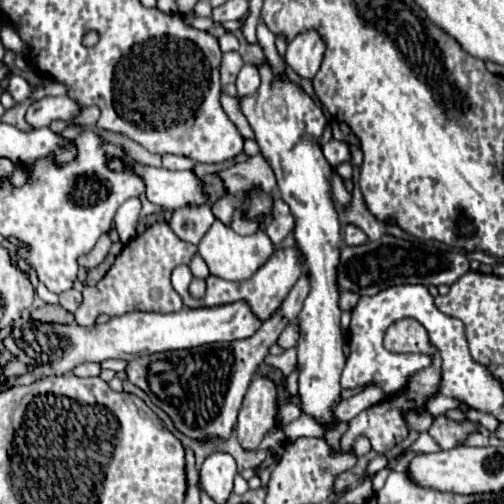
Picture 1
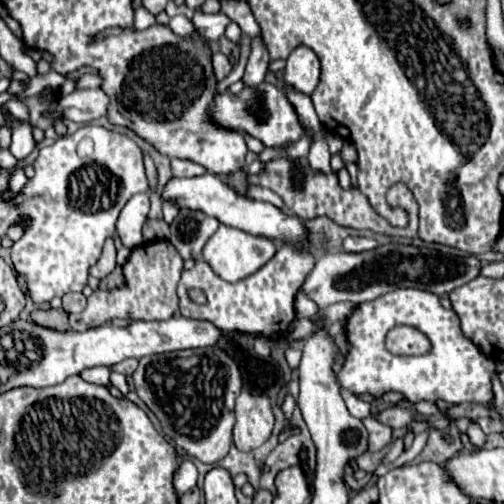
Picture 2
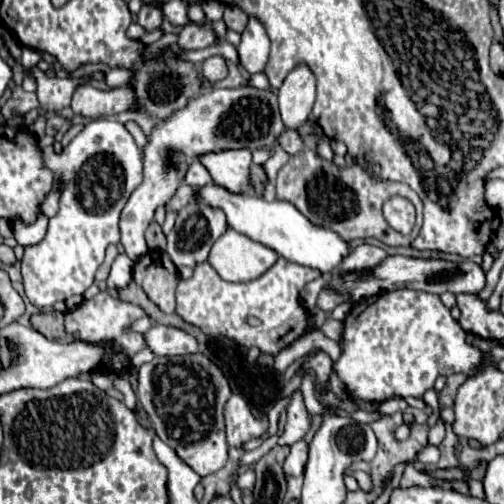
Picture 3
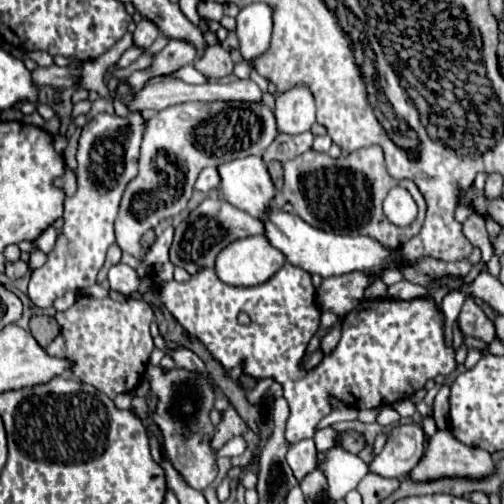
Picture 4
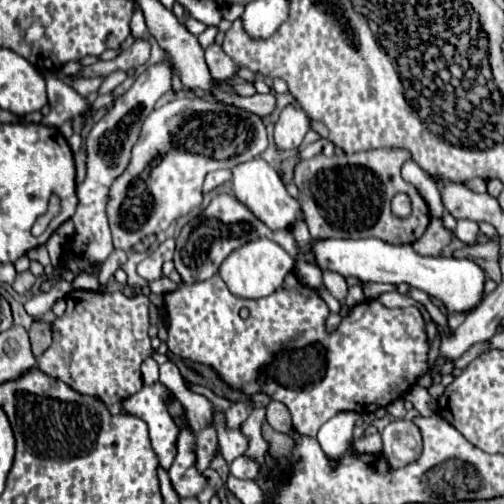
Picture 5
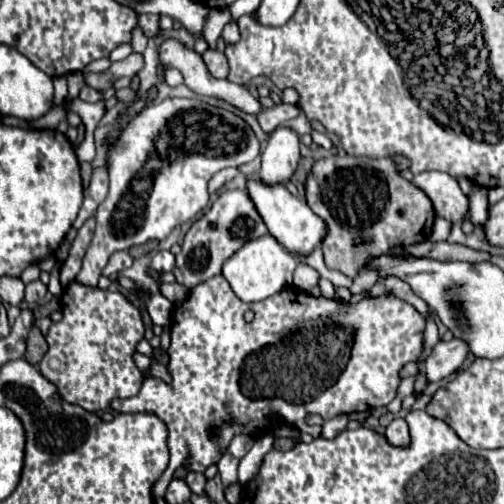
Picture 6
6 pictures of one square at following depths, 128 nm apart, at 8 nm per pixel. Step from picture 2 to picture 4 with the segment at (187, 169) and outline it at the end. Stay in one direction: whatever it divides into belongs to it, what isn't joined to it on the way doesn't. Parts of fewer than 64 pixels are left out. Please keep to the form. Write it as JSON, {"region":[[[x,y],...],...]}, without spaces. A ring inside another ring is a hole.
{"region":[[[208,166],[208,168],[204,168],[204,170],[200,172],[200,176],[198,176],[194,188],[200,190],[200,192],[210,192],[210,190],[218,188],[218,184],[220,184],[220,176],[218,176],[216,168]]]}

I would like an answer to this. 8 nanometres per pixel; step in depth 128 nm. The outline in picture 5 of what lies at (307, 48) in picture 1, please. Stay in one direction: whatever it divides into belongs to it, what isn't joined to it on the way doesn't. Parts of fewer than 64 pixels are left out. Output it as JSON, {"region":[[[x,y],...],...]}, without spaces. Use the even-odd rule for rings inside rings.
{"region":[[[298,102],[284,106],[274,128],[274,142],[282,150],[296,150],[302,144],[304,134],[310,130],[310,122],[310,116],[298,106]]]}

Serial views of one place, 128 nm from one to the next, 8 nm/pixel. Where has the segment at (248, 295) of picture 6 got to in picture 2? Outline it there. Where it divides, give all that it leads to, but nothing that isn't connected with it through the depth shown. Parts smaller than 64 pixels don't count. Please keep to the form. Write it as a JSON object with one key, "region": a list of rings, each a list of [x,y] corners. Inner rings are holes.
{"region":[[[220,224],[214,236],[206,242],[202,250],[202,258],[208,262],[208,266],[226,282],[238,282],[256,270],[260,270],[276,252],[276,246],[272,240],[264,236],[252,236],[248,232],[240,232],[236,228],[228,228],[226,224]]]}

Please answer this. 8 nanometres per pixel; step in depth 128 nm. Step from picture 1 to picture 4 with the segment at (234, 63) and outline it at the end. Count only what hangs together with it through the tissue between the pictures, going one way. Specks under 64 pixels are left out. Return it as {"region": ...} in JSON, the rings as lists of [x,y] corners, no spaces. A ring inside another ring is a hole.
{"region":[[[216,44],[216,46],[206,46],[204,54],[194,60],[194,66],[208,80],[218,80],[218,78],[224,78],[224,76],[232,74],[234,62],[232,62],[230,54],[220,44]]]}

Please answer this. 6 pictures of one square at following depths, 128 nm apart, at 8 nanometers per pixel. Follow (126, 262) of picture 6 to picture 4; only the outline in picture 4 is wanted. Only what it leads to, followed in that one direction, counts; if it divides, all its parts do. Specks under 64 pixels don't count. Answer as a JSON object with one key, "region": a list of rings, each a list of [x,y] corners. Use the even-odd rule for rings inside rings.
{"region":[[[112,244],[112,246],[108,248],[108,254],[106,254],[106,262],[104,262],[104,266],[102,266],[100,274],[98,274],[98,284],[102,284],[102,282],[106,280],[106,274],[108,274],[108,270],[110,270],[110,266],[118,264],[118,262],[120,262],[120,256],[122,256],[122,250],[118,248],[118,244]]]}

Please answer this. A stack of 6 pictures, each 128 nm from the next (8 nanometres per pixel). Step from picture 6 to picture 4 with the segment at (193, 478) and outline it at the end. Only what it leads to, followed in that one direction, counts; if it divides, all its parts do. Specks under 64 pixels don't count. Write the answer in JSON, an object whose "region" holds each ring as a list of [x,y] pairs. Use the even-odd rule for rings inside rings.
{"region":[[[237,436],[229,440],[220,450],[218,450],[216,456],[217,458],[238,456],[244,453],[247,446],[244,438],[242,436]]]}

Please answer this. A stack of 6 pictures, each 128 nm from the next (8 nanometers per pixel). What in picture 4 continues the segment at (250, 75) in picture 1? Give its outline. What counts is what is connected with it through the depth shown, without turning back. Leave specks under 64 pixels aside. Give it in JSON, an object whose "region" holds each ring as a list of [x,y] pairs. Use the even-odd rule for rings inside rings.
{"region":[[[250,4],[240,10],[236,16],[238,28],[238,50],[242,58],[252,64],[252,60],[260,58],[270,48],[270,34],[272,34],[272,8],[266,4]]]}

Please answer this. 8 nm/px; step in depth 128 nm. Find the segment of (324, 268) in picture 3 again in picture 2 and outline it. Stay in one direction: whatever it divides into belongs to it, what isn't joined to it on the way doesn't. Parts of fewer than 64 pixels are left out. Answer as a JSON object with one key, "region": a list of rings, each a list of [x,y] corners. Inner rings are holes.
{"region":[[[206,172],[202,176],[192,176],[192,178],[172,176],[168,180],[168,184],[164,186],[160,196],[162,196],[162,200],[168,200],[178,208],[202,210],[204,214],[218,218],[222,224],[244,230],[248,234],[266,236],[266,238],[272,238],[272,240],[280,238],[280,240],[286,240],[286,242],[294,242],[298,248],[304,246],[306,230],[296,216],[288,216],[268,202],[258,202],[258,200],[250,200],[246,196],[240,196],[222,180],[224,180],[222,176],[216,176],[216,174],[210,174],[210,172]]]}

